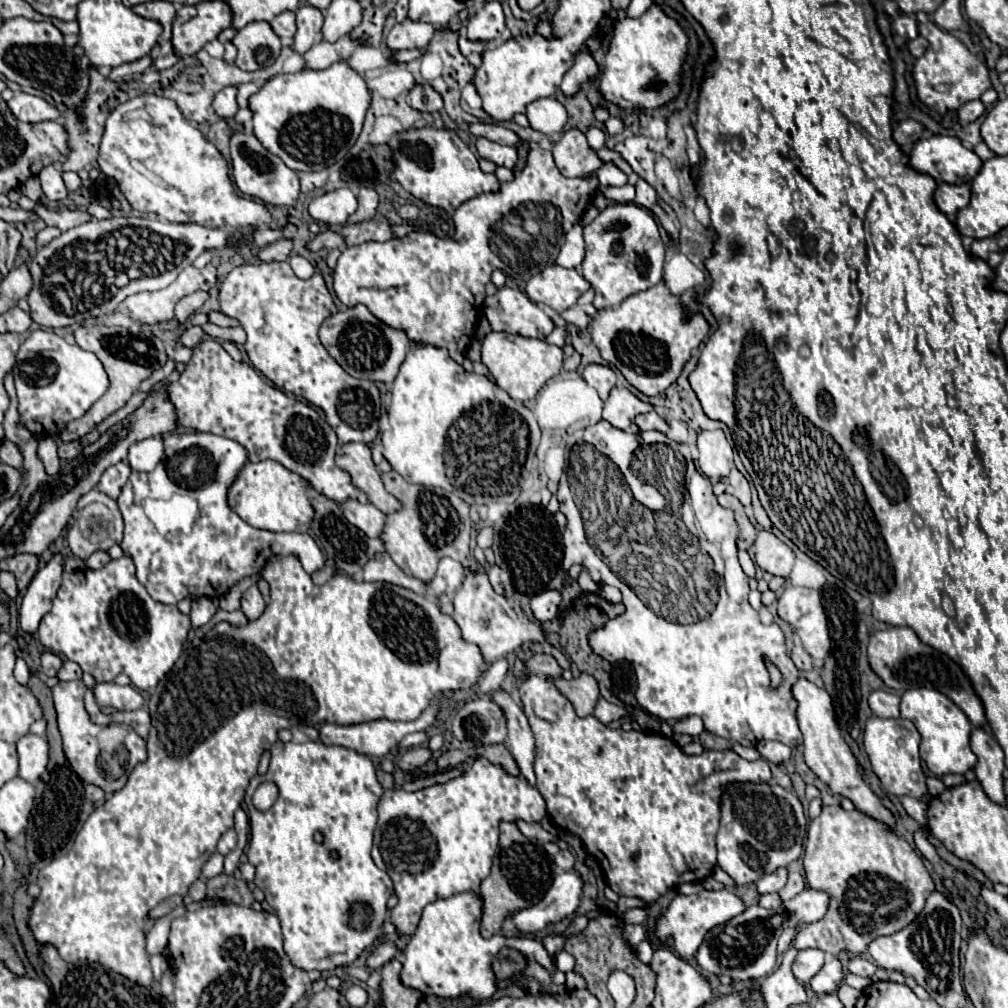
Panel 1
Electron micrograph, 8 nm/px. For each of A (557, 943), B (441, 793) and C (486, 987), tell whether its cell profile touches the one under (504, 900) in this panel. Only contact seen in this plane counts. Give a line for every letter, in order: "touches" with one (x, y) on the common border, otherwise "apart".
A: apart
B: touches (495, 852)
C: touches (482, 935)

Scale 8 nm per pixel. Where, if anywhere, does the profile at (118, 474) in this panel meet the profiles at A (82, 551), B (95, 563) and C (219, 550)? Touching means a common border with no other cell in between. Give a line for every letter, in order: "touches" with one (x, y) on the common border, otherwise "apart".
A: touches (105, 493)
B: apart
C: touches (124, 485)

